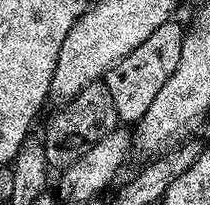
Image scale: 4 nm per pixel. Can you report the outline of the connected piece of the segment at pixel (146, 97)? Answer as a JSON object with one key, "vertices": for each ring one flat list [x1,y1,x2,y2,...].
{"vertices":[[163,21,152,30,150,39,138,43,126,59,116,62,116,66,109,73,103,74,102,84,110,91,110,99,114,99,116,116,121,122,132,121,138,123,150,111,150,103,154,103,158,91,166,87,166,81,174,75,182,59,182,43,186,36,183,29,176,21]]}

